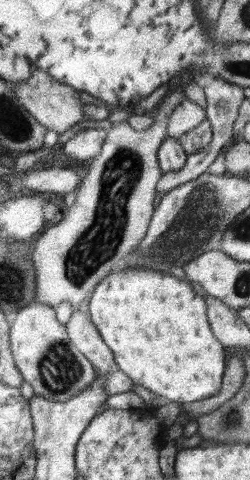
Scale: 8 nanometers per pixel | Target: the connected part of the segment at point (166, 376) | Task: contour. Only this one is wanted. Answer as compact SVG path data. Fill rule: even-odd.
M115 269L99 281L91 296L88 298L89 318L96 331L100 334L102 341L113 353L117 368L120 369L128 379L135 385L140 385L146 390L156 395L156 402L159 406L166 406L170 402L189 403L202 399L213 397L218 394L223 384L224 371L226 370L226 352L224 346L214 337L207 320L207 306L204 300L204 294L201 293L191 282L185 279L180 280L169 272L158 272L158 270L138 270Z

